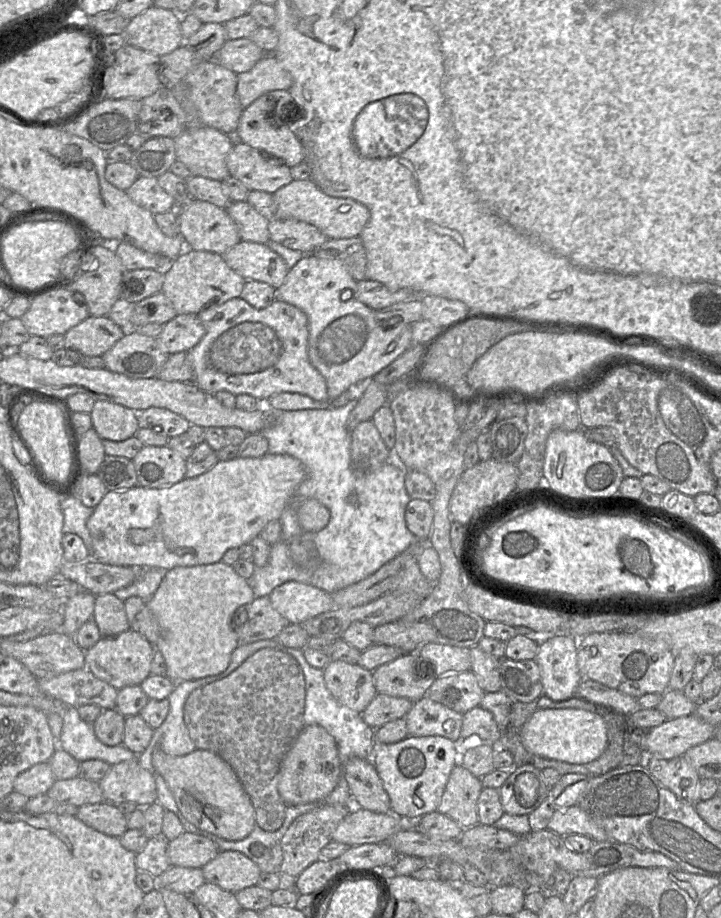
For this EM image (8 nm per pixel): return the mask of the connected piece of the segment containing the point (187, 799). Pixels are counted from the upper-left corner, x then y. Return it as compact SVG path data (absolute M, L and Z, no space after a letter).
M156 747L152 764L168 784L183 816L196 827L226 840L241 840L253 830L255 810L233 768L218 754L196 749L184 756L166 754Z

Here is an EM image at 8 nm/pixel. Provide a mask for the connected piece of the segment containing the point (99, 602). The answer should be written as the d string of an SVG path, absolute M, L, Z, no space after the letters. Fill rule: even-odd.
M114 593L96 596L93 619L102 637L113 637L130 629L124 602Z

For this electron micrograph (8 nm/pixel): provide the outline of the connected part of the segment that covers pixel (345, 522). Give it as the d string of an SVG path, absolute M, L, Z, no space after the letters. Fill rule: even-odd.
M353 399L342 407L327 409L274 411L274 422L262 432L258 432L268 440L268 453L287 454L299 459L305 468L306 478L298 486L279 518L282 540L271 546L267 563L262 567L255 566L252 576L247 579L255 598L269 596L273 589L288 581L309 584L333 594L374 574L417 540L407 528L405 521L406 506L411 500L405 488L406 470L395 458L366 477L356 476L351 468L352 431L347 428L347 420L357 402L357 399ZM311 498L318 500L330 511L327 526L318 532L305 532L298 522L299 505ZM293 539L311 541L319 558L317 568L301 568L294 563L288 544Z

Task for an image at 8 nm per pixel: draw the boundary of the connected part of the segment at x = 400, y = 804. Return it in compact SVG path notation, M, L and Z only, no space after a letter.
M407 736L390 744L374 741L372 763L389 796L391 813L418 820L437 811L449 775L458 764L462 741L453 742L442 736Z

